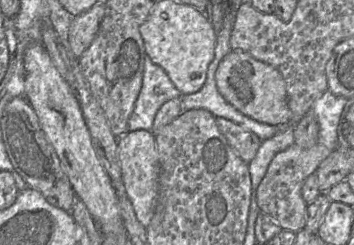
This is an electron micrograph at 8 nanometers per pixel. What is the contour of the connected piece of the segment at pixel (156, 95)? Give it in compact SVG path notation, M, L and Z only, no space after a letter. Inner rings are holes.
M146 56L142 87L128 120L128 131L151 131L159 108L166 101L181 95L166 72Z

